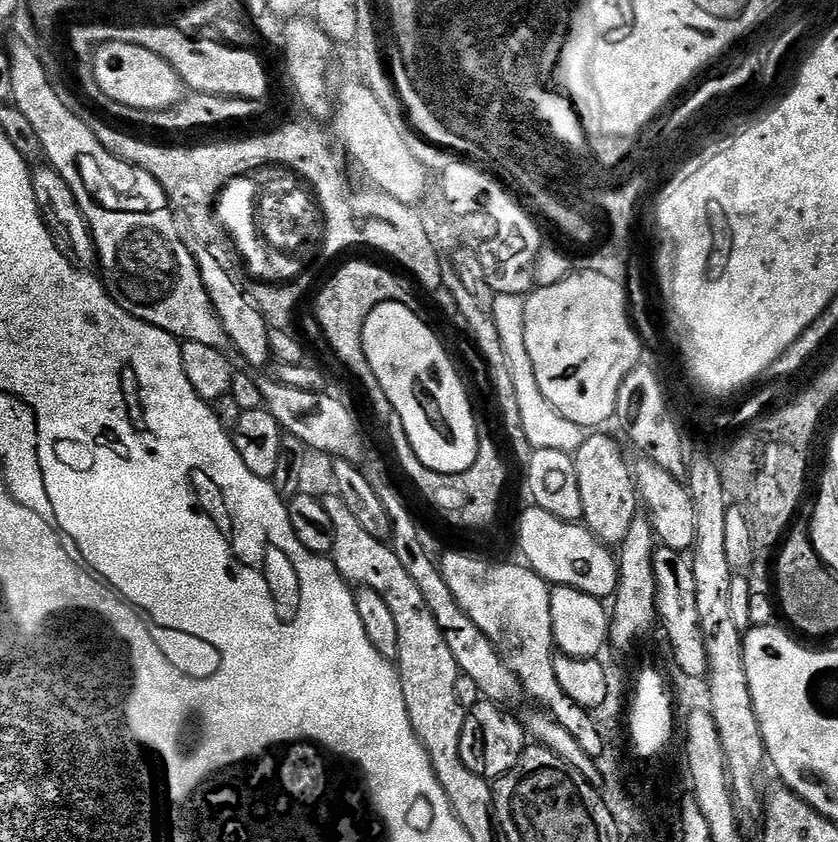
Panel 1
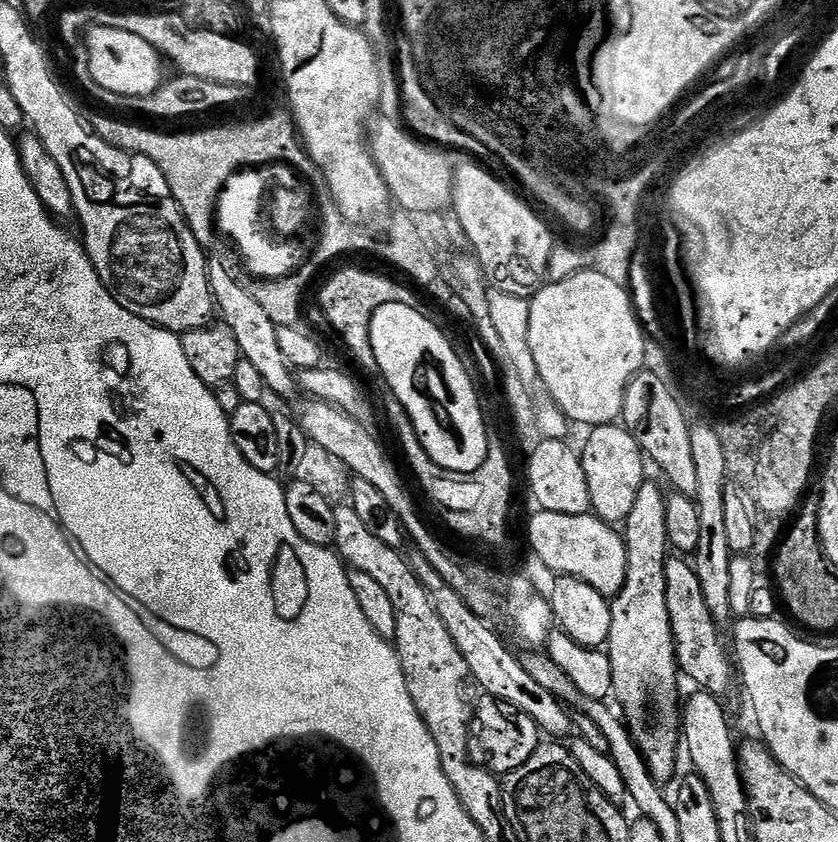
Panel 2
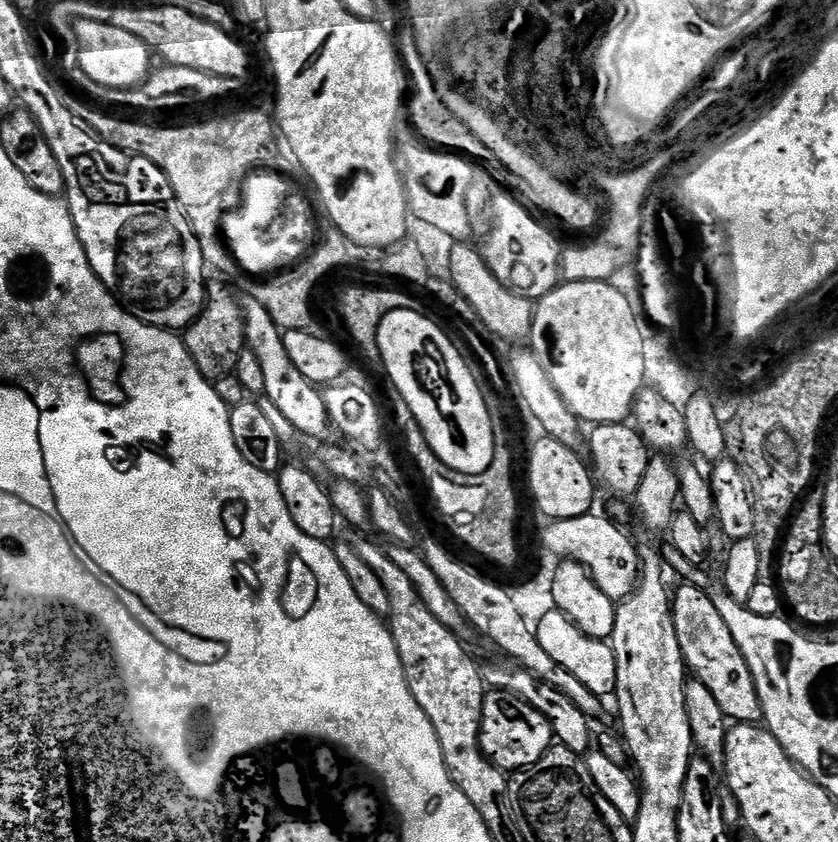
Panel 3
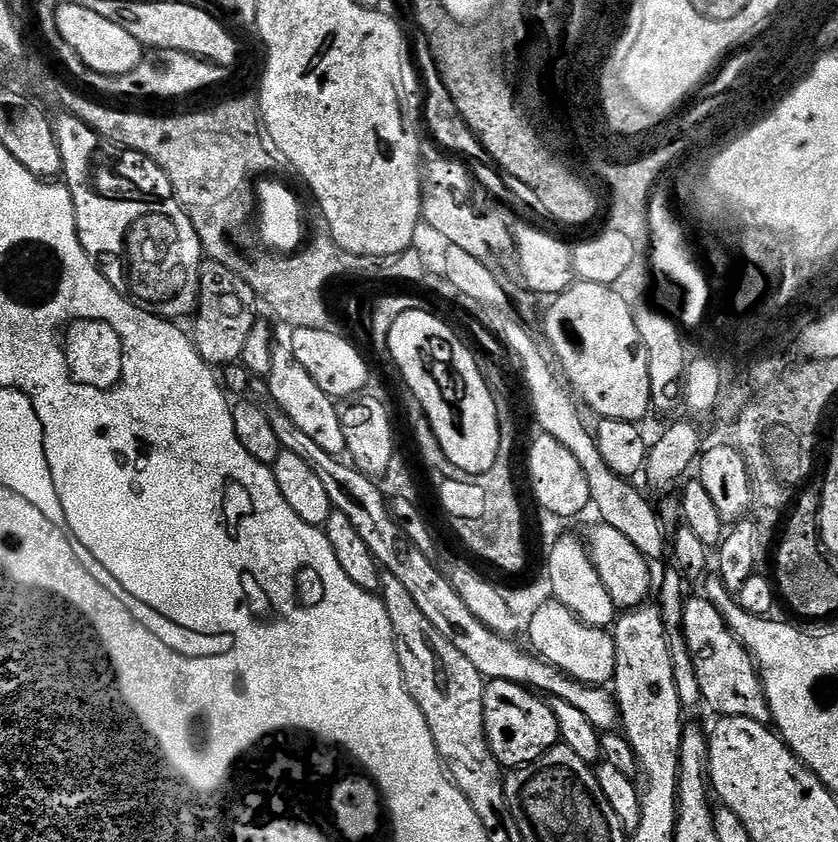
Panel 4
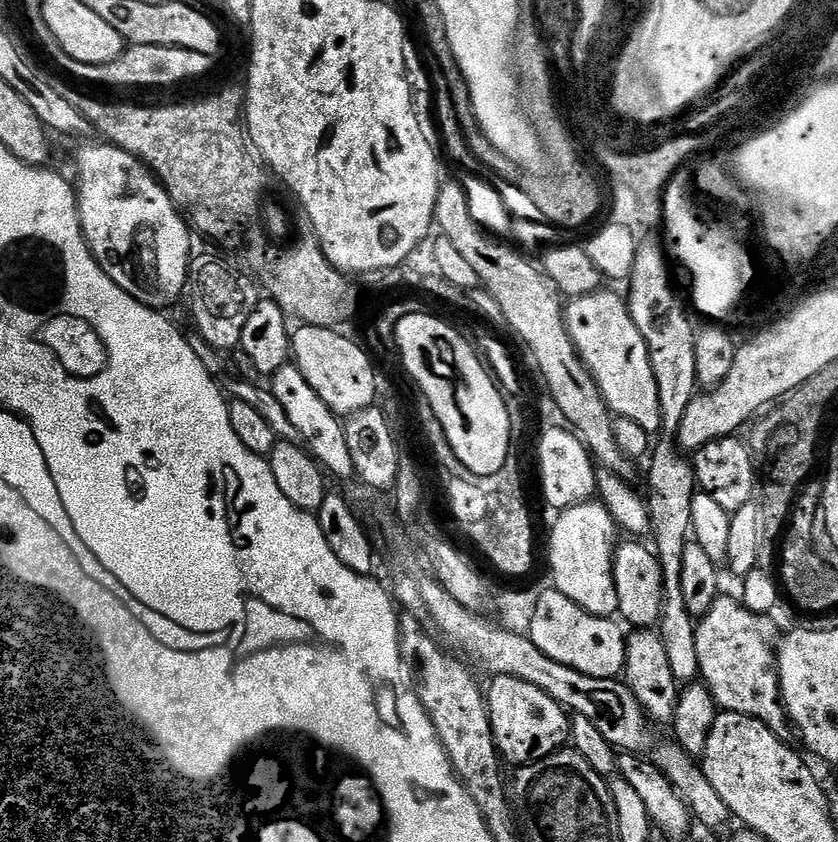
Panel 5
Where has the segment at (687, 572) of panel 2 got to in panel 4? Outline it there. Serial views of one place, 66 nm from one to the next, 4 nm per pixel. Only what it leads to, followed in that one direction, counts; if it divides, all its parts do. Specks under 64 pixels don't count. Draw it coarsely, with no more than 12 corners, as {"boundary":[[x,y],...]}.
{"boundary":[[707,598],[683,632],[703,703],[768,724],[758,665]]}

